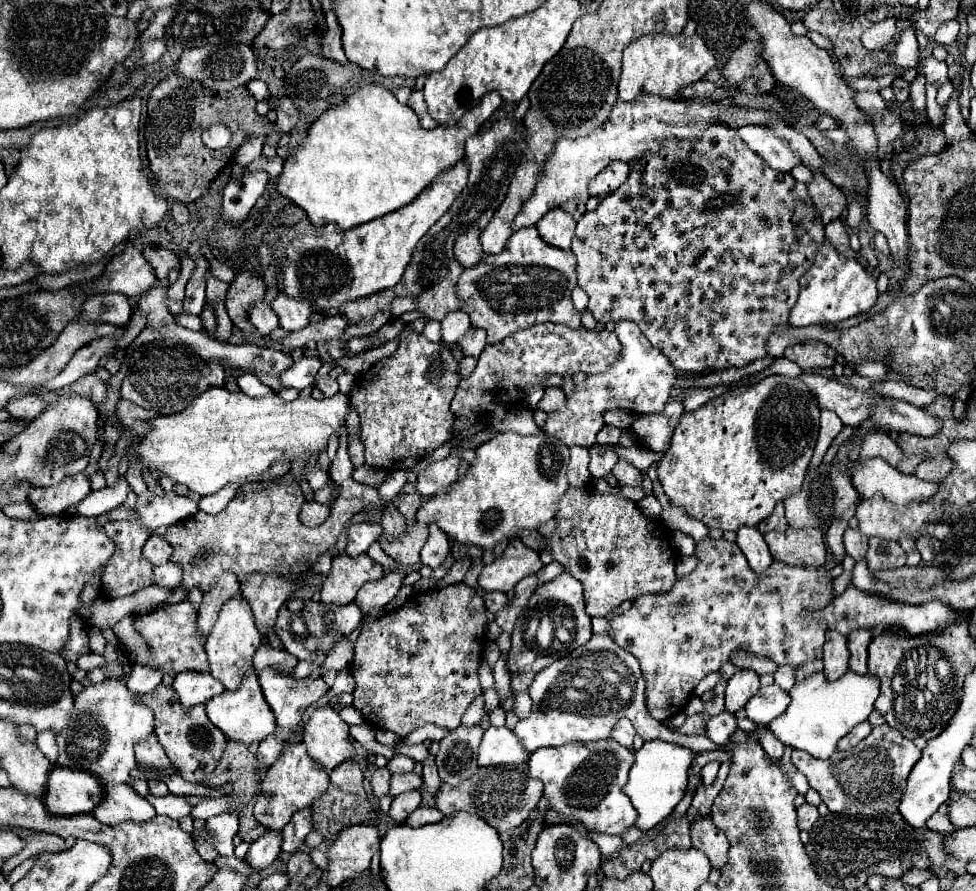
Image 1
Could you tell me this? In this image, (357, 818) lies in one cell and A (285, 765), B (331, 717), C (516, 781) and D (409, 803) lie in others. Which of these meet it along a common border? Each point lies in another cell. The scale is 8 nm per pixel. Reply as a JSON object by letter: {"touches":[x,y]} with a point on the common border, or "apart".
{"A":{"touches":[323,792]},"B":{"touches":[340,764]},"C":"apart","D":"apart"}

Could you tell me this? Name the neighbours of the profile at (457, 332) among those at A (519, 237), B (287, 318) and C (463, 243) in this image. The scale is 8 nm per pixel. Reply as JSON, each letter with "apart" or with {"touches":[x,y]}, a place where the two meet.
{"A":{"touches":[468,316]},"B":"apart","C":"apart"}

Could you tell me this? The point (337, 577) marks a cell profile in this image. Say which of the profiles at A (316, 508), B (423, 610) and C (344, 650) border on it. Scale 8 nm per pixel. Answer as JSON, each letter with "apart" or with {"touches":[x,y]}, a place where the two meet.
{"A":"apart","B":"apart","C":"apart"}

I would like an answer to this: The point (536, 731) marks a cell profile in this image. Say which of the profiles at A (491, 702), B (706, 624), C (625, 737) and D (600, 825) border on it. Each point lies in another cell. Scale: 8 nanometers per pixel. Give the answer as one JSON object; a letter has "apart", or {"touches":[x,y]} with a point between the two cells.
{"A":"apart","B":{"touches":[641,673]},"C":{"touches":[619,720]},"D":{"touches":[570,742]}}

